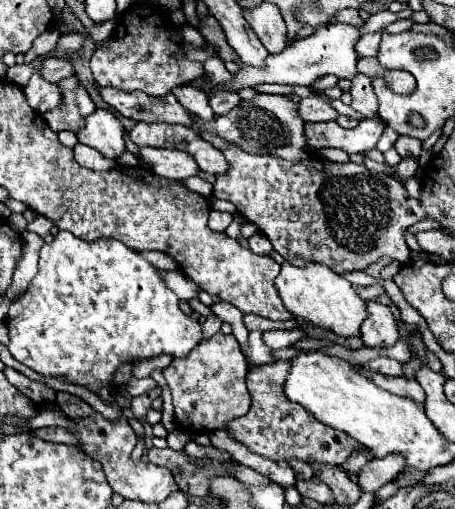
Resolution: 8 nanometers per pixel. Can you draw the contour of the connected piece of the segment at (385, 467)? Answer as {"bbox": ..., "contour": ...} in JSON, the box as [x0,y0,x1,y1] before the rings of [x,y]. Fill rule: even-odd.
{"bbox":[357,454,405,492],"contour":[[[389,454],[377,460],[373,458],[359,470],[357,486],[361,492],[375,492],[383,484],[391,482],[401,472],[401,468],[405,468],[405,460],[401,460],[401,456],[397,454]]]}

